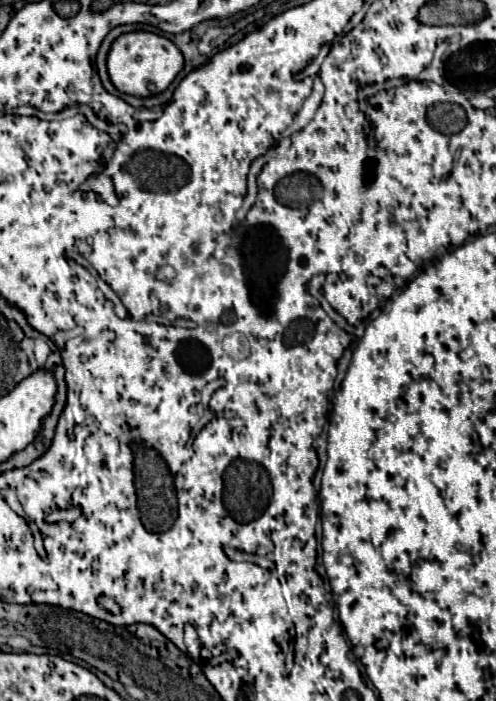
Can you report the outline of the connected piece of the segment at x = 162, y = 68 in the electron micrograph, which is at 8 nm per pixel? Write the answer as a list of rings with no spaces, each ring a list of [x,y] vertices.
[[[131,31],[131,33],[119,35],[113,41],[113,45],[109,49],[109,57],[107,57],[107,69],[109,69],[111,83],[121,93],[147,97],[149,83],[153,83],[157,87],[157,91],[165,91],[169,87],[169,83],[175,79],[175,75],[183,69],[183,55],[173,45],[173,41],[169,41],[163,35],[149,33],[149,31]]]

